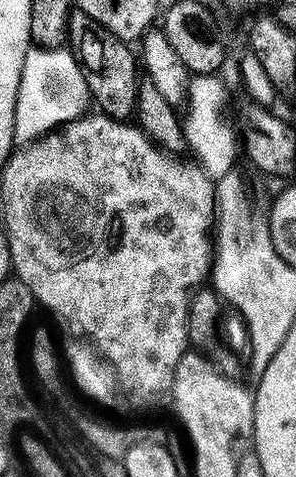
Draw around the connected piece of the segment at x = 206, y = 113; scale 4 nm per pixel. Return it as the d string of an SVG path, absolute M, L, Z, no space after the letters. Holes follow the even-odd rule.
M216 74L195 75L188 80L186 109L183 124L186 146L190 154L214 181L233 169L233 159L237 152L234 130L225 123L221 107L227 97L225 87ZM233 132L233 133L232 133Z

